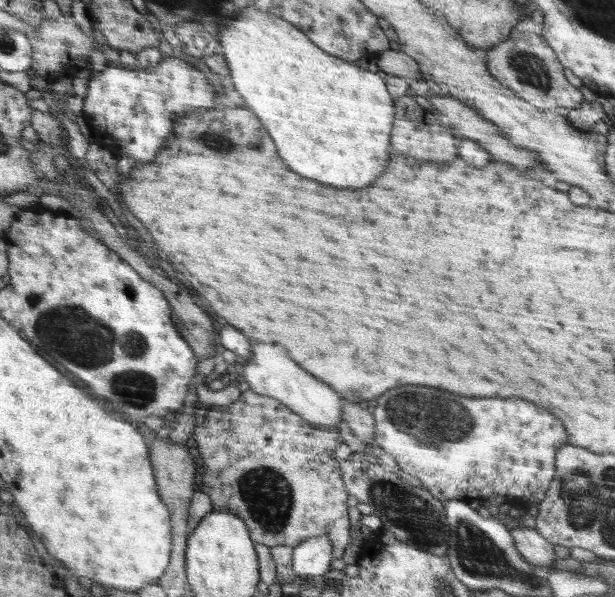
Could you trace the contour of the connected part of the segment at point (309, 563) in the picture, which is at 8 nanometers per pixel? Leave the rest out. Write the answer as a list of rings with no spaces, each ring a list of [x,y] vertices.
[[[326,535],[306,539],[293,547],[291,567],[301,577],[321,580],[323,574],[331,570],[332,541]]]

